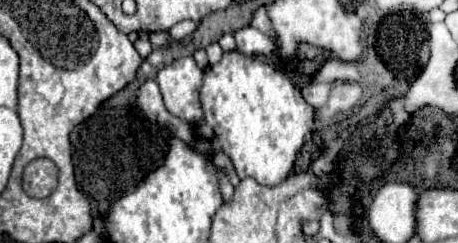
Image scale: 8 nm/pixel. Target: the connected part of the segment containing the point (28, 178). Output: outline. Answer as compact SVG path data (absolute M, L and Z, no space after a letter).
M37 158L23 172L23 190L29 196L45 198L55 190L55 164L49 158Z

